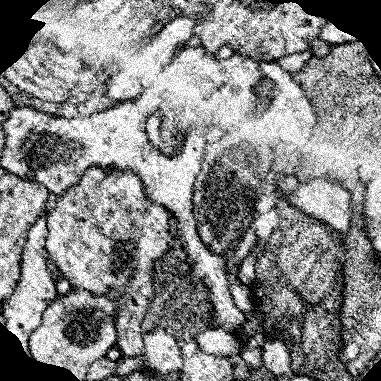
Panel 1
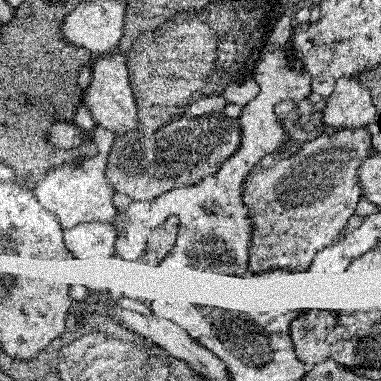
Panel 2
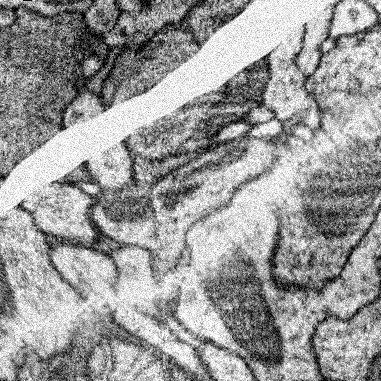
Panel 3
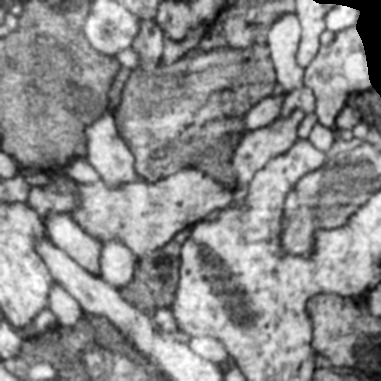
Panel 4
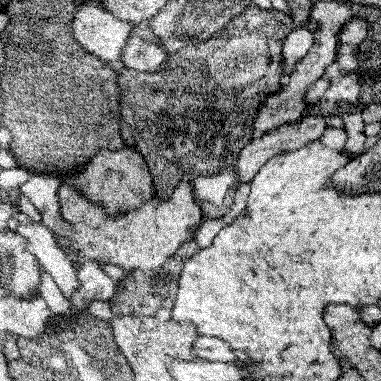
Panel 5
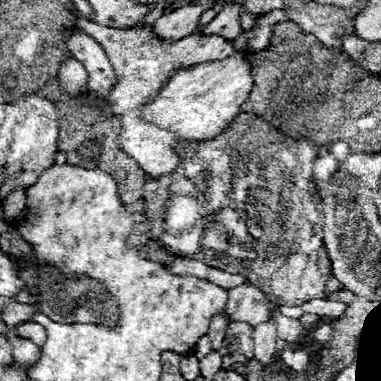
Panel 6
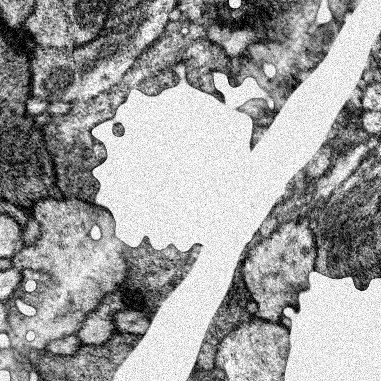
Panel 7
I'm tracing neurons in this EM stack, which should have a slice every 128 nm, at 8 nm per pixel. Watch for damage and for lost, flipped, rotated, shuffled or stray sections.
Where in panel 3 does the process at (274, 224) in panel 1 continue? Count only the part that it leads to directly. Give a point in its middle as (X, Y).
(234, 131)

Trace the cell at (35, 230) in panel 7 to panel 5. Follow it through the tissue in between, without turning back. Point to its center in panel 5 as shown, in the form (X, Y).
(147, 240)

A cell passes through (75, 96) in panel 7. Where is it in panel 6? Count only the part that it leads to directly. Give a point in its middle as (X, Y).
(364, 261)

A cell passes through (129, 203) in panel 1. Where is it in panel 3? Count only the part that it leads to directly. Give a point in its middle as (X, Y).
(323, 217)

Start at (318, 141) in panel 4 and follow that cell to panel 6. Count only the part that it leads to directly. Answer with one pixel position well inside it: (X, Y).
(203, 347)

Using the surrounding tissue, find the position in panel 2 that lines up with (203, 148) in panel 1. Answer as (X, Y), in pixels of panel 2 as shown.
(155, 195)

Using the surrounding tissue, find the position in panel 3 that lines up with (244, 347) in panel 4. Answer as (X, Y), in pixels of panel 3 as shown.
(249, 354)

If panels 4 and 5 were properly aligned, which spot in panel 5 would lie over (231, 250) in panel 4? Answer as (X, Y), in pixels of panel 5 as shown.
(226, 259)

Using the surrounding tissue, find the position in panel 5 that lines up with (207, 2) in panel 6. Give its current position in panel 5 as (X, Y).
(7, 210)

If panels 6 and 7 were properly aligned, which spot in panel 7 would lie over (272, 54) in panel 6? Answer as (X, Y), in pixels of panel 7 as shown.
(0, 192)

